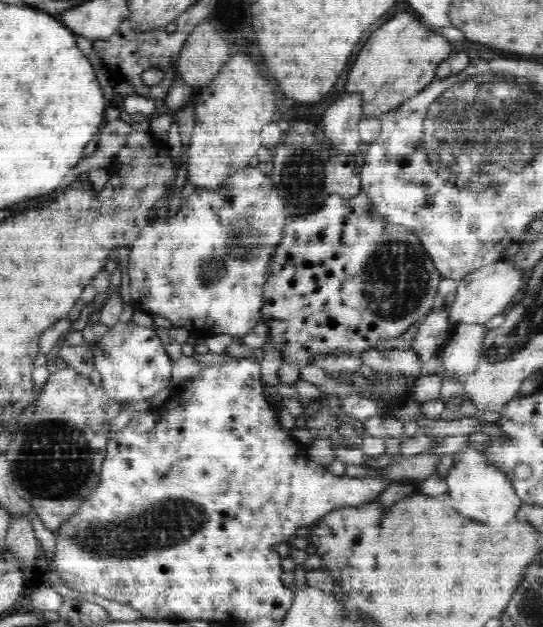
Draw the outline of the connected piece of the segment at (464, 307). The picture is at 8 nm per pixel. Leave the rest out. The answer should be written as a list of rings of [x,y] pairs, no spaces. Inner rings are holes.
[[[493,261],[490,264],[482,265],[467,274],[463,280],[458,281],[456,296],[453,305],[450,307],[450,319],[452,326],[459,324],[484,324],[496,314],[505,314],[519,292],[519,288],[525,286],[521,270],[515,270],[513,265],[505,262]]]

